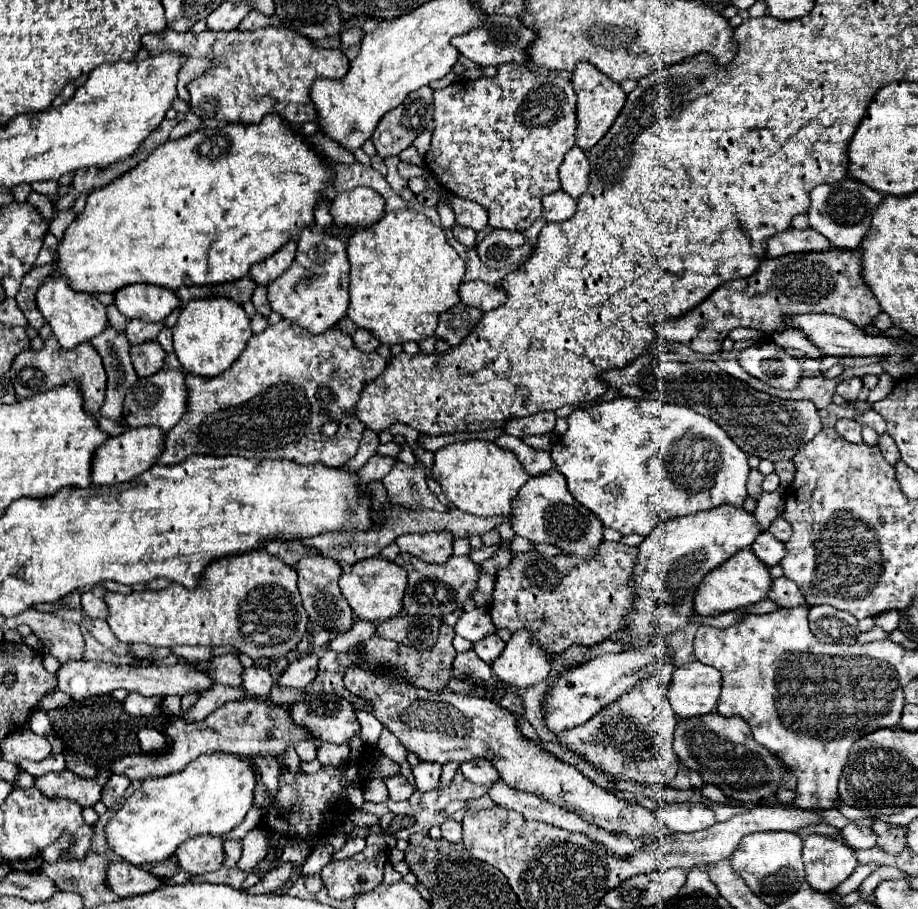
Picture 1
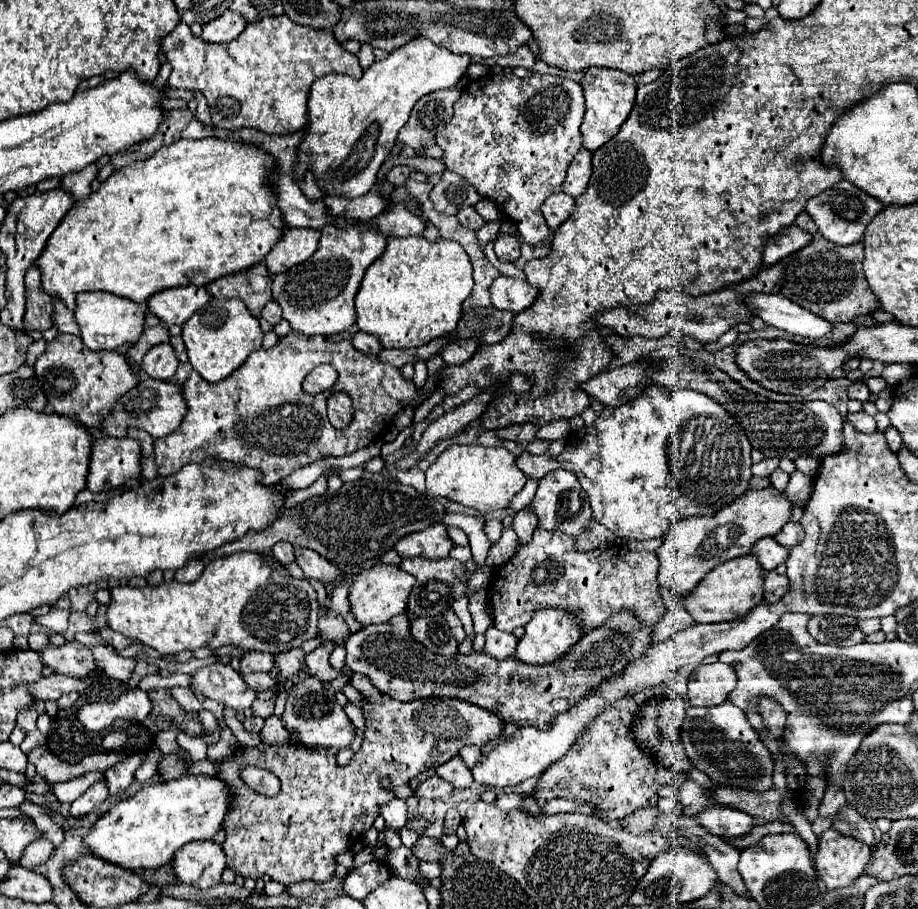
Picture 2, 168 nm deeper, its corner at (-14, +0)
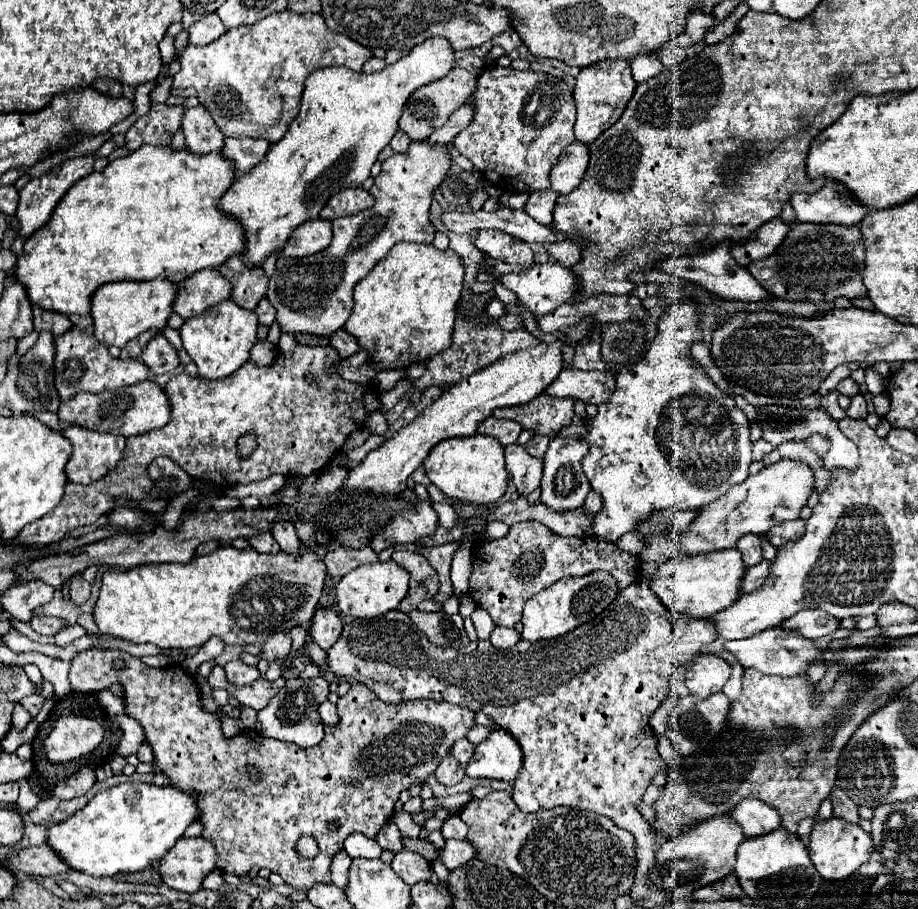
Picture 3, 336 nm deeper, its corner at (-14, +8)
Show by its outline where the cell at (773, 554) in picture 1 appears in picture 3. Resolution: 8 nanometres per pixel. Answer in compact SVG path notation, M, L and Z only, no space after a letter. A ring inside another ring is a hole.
M746 534L746 536L742 536L742 540L738 540L736 548L742 552L746 566L756 566L764 560L762 540L764 540L764 536L758 536L758 534Z

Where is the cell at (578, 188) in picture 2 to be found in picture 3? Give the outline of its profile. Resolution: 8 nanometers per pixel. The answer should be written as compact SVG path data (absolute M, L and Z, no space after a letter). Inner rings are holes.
M574 142L568 148L564 148L558 164L554 166L554 172L550 174L552 190L558 194L570 194L574 190L584 172L588 168L588 146L582 142Z

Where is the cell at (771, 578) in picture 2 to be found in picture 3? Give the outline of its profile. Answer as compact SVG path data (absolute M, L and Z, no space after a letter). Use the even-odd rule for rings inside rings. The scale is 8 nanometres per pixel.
M762 560L762 564L756 564L752 568L746 570L746 576L742 580L742 592L754 592L758 588L762 588L770 576L770 568L772 568L772 562L770 560Z

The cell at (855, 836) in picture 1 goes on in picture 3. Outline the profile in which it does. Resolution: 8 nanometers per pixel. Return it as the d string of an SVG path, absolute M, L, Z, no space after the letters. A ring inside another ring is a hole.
M834 788L830 798L832 798L832 806L834 806L834 816L836 818L844 818L846 822L858 824L858 820L860 820L858 806L848 798L848 794L842 788Z

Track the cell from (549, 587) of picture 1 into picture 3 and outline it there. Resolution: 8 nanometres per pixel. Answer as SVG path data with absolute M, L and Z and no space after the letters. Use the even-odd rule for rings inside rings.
M526 520L526 522L518 522L512 524L508 534L500 540L492 540L488 544L484 544L484 548L476 548L472 552L472 576L470 576L470 594L476 600L478 606L482 606L484 610L488 610L488 614L492 616L496 626L514 626L522 620L522 608L524 602L538 594L540 590L552 586L554 582L562 580L562 578L570 578L570 576L588 576L590 572L608 572L612 574L612 578L618 584L618 590L628 588L636 578L638 578L638 570L640 570L640 558L620 550L614 542L606 542L606 540L598 540L596 536L582 536L582 538L564 538L558 536L554 532L550 532L544 524L536 522L536 520Z

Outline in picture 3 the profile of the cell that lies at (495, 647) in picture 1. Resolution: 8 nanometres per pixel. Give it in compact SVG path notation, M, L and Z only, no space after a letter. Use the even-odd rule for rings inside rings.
M496 626L490 634L490 644L494 648L510 648L520 640L520 634L514 628L504 628L504 626Z

